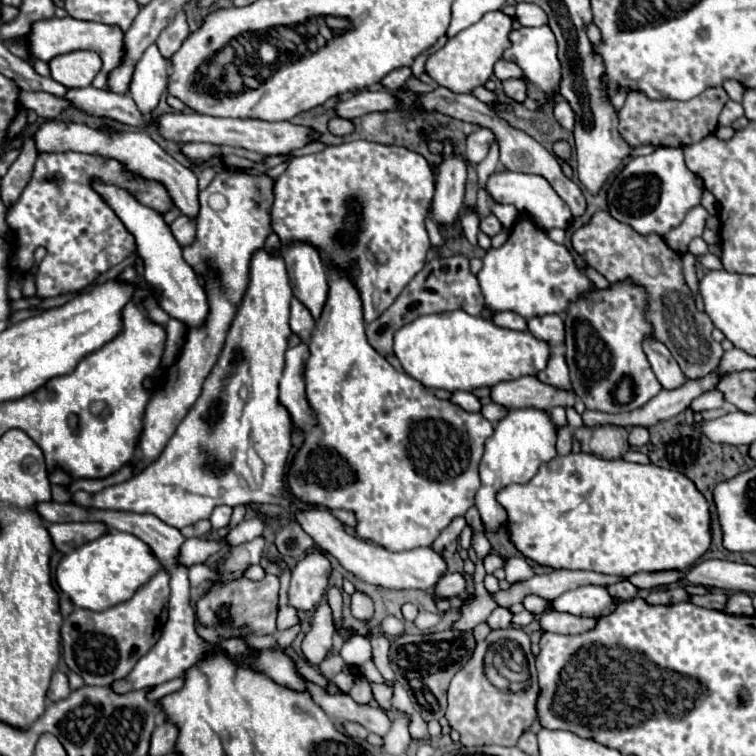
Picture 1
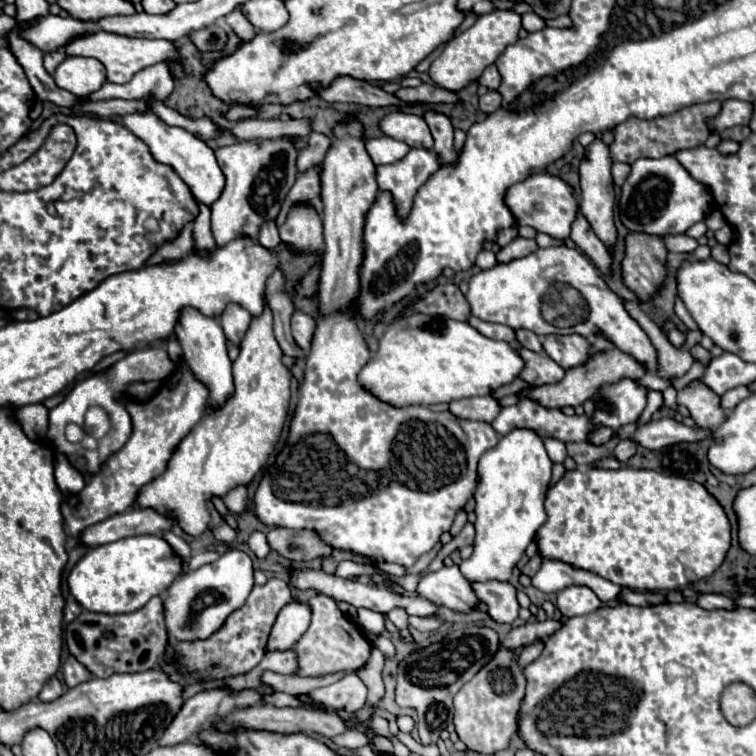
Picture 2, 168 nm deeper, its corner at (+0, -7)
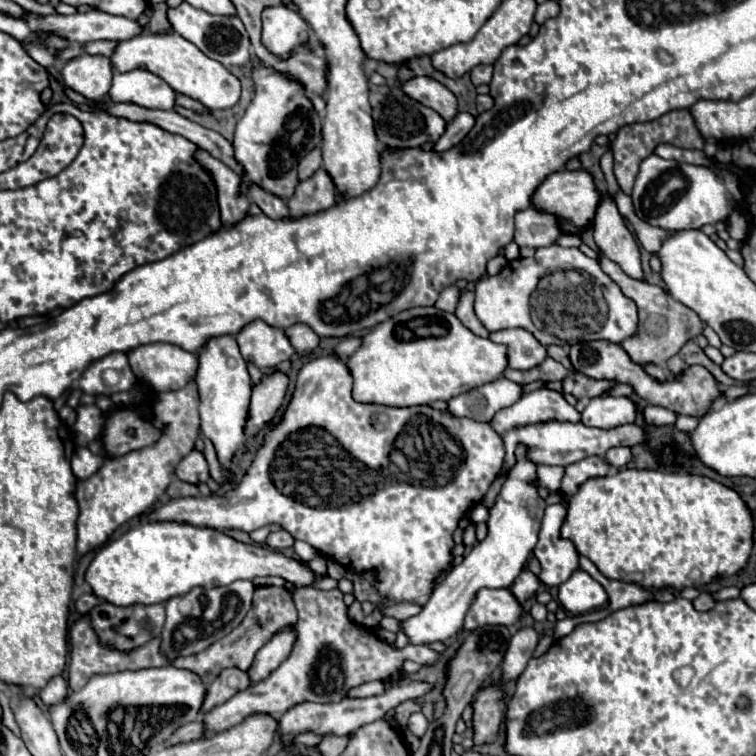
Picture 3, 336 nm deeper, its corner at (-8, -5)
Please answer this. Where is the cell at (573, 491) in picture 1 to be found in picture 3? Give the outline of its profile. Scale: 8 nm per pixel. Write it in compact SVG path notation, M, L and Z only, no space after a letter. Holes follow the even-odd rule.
M621 469L611 477L593 477L587 479L585 483L579 485L577 493L569 497L567 501L567 517L561 525L561 537L573 541L575 549L591 559L597 569L609 577L609 579L617 579L617 581L625 581L625 583L637 583L645 589L663 589L663 587L671 587L671 589L685 589L685 587L703 587L707 583L711 583L715 577L721 575L733 575L739 569L745 567L749 553L751 553L751 545L753 545L753 521L751 521L751 513L747 509L747 505L743 503L743 499L729 487L709 479L709 477L699 477L699 475L689 475L689 473L663 473L663 471L651 471L651 469Z

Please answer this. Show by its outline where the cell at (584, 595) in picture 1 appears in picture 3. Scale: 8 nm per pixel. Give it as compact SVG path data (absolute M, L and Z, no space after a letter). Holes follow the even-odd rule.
M579 569L559 587L559 601L569 613L579 615L603 607L607 603L607 593L591 575Z

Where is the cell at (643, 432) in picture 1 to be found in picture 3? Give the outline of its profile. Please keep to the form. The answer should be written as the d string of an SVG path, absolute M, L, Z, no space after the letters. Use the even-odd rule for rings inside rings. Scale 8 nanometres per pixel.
M615 447L615 449L609 449L605 453L605 457L607 457L607 463L611 467L621 469L621 467L625 467L631 461L631 449L629 447Z

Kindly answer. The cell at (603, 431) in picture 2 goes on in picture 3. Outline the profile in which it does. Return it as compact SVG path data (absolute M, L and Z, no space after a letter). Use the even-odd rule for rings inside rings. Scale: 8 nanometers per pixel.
M549 421L543 425L527 425L523 429L511 429L511 433L503 435L505 441L505 469L509 469L515 463L515 447L517 443L525 443L529 447L529 457L535 463L545 463L545 465L571 465L577 463L585 457L591 455L605 455L611 447L617 445L625 445L625 447L633 447L633 445L641 445L649 439L649 435L643 431L643 427L635 425L635 423L627 423L627 425L619 425L613 429L597 429L597 427L587 427L583 423L559 423L559 421Z

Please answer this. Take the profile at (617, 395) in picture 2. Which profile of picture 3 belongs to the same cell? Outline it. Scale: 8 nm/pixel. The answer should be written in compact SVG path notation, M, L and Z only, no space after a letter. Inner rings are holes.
M595 397L587 405L583 415L583 425L599 427L599 429L611 429L617 425L633 423L637 417L639 407L629 397Z

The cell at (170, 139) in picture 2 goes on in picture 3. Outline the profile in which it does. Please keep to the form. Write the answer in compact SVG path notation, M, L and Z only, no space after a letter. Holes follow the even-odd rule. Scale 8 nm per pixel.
M197 147L193 153L193 159L199 163L203 171L207 171L215 183L217 189L217 203L221 209L221 221L223 223L237 223L245 217L249 209L249 199L239 193L239 175L227 167L223 161L211 157L205 149Z

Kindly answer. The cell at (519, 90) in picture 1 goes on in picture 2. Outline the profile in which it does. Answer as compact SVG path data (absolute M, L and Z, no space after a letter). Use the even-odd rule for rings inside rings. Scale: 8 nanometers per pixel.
M487 91L483 97L479 97L479 109L483 113L493 113L501 105L501 95L497 91Z

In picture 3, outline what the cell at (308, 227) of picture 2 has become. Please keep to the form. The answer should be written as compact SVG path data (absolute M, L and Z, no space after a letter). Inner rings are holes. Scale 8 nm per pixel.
M319 169L313 177L309 177L307 181L301 181L297 185L287 207L291 211L291 217L299 219L305 215L327 211L335 203L337 203L335 185L333 185L331 177L323 169Z

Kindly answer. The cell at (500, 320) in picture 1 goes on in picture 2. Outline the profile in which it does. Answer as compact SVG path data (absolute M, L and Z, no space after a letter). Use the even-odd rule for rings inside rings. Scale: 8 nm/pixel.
M519 329L517 331L517 339L523 347L535 351L535 353L543 353L543 345L541 345L541 337L537 337L535 333L531 331L525 331L525 329Z

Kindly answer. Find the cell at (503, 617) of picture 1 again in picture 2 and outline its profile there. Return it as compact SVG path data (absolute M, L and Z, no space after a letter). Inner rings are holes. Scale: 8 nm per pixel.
M487 581L471 583L477 597L489 605L489 615L499 623L513 623L519 613L517 589L511 583Z

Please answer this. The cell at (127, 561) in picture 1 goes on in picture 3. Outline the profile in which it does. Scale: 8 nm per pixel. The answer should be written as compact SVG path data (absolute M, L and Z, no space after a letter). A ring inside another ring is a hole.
M159 521L159 523L143 523L139 527L129 529L123 533L119 539L113 543L107 543L107 547L101 547L97 555L93 557L91 565L85 571L85 581L91 585L93 593L119 607L129 607L129 605L153 605L153 603L163 603L171 597L185 595L193 587L215 587L215 585L229 585L235 579L249 579L253 581L259 575L275 575L281 577L295 587L309 587L315 583L319 577L315 571L309 569L307 563L287 557L279 551L271 551L269 547L263 545L243 545L225 533L209 527L193 527L185 523L175 523L175 521Z

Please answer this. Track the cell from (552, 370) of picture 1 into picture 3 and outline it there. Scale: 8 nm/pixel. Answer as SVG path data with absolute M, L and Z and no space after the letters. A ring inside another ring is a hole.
M547 357L543 363L527 369L527 371L507 367L505 373L503 373L503 377L511 379L511 381L515 381L519 385L533 383L533 381L563 381L567 375L569 375L569 371L551 357Z

